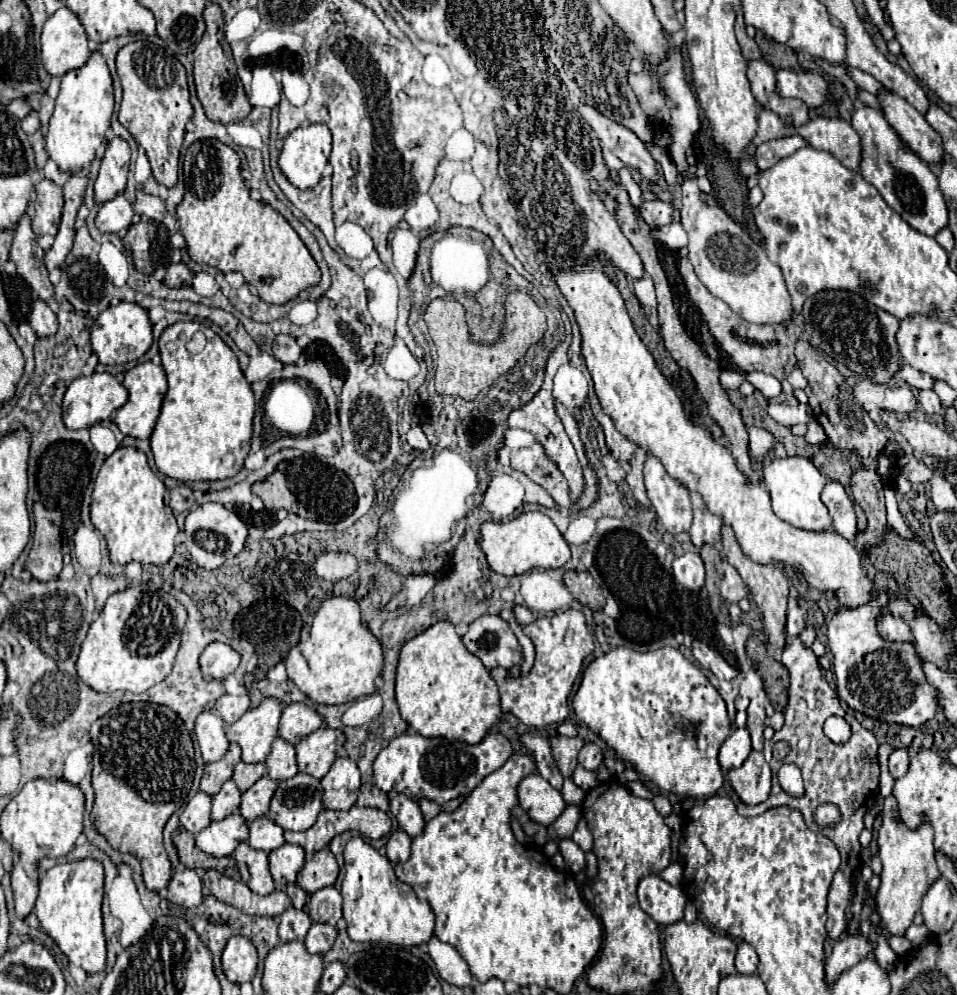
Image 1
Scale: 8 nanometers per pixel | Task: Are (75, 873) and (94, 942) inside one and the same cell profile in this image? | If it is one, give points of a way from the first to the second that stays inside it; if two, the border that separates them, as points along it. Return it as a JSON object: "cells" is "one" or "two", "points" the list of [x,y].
{"cells":"one","points":[[75,917]]}

